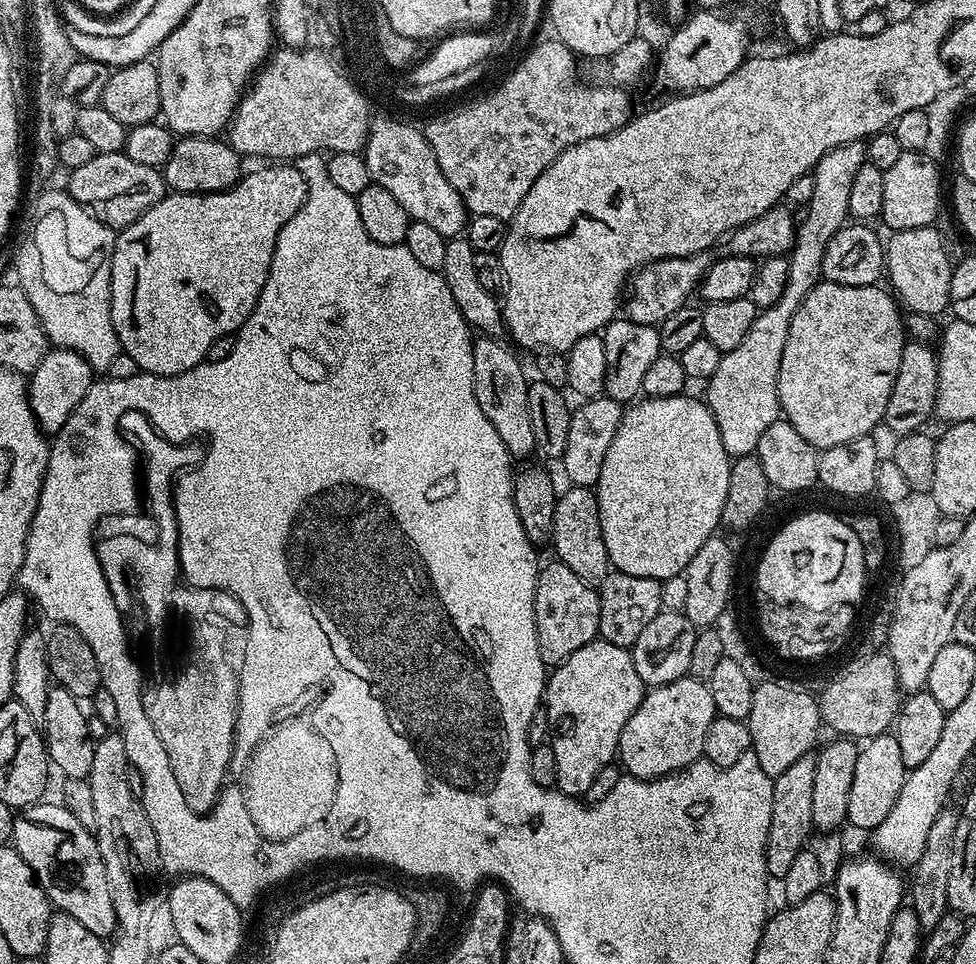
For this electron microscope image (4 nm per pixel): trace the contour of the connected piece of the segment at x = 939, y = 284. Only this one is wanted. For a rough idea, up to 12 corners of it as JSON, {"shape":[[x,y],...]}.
{"shape":[[933,226],[892,232],[886,280],[917,316],[950,304],[954,260]]}

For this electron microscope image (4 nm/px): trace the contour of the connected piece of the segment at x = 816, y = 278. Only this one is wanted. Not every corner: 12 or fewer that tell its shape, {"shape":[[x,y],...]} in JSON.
{"shape":[[863,143],[812,169],[782,298],[757,311],[702,393],[729,457],[781,419],[790,322],[849,223]]}

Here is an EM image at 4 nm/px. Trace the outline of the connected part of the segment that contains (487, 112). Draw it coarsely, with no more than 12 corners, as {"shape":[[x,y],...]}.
{"shape":[[558,38],[422,131],[472,216],[505,222],[570,146],[634,115]]}

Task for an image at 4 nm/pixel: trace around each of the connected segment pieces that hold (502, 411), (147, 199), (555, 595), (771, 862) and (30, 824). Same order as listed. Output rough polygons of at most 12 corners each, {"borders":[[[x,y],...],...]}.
{"borders":[[[495,335],[472,341],[474,398],[509,457],[536,452],[529,377]],[[124,151],[71,169],[68,195],[113,230],[166,194],[163,171]],[[553,559],[534,590],[546,666],[597,639],[600,594]],[[815,755],[771,781],[766,870],[783,882],[814,832]],[[59,802],[13,819],[11,847],[90,934],[117,931],[95,835]]]}

